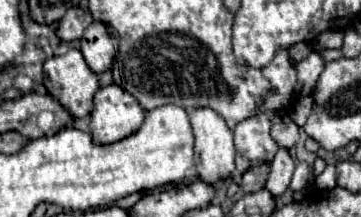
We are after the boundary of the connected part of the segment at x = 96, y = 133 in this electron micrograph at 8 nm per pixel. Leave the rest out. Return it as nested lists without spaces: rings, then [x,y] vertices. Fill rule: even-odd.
[[[108,85],[94,95],[90,135],[96,145],[110,145],[132,135],[144,121],[144,111],[128,91]]]

